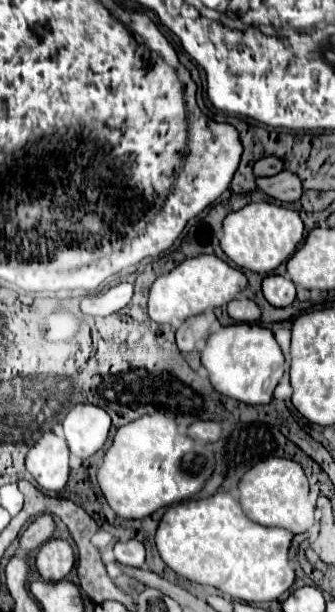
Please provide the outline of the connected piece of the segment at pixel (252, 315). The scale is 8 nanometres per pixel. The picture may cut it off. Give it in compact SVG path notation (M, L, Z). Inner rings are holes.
M239 297L239 299L233 299L229 305L227 305L227 313L231 319L239 321L239 323L257 323L259 321L259 307L247 299L247 297Z

